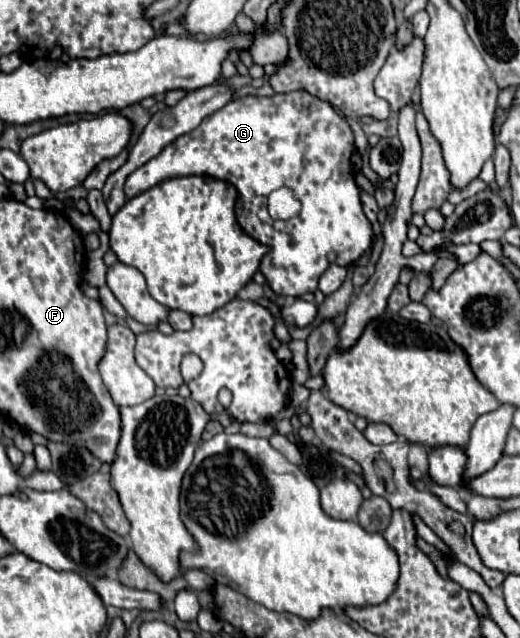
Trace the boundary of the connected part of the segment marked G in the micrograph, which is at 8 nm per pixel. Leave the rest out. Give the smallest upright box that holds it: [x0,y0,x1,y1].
[125,91,373,297]

